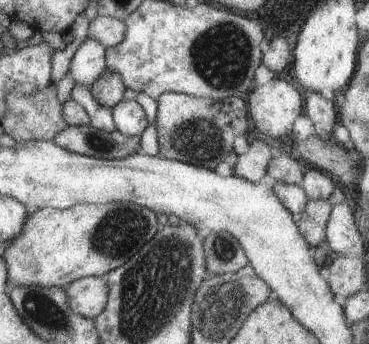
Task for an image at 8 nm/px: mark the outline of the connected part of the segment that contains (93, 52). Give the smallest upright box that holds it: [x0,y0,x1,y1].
[69,38,107,86]

